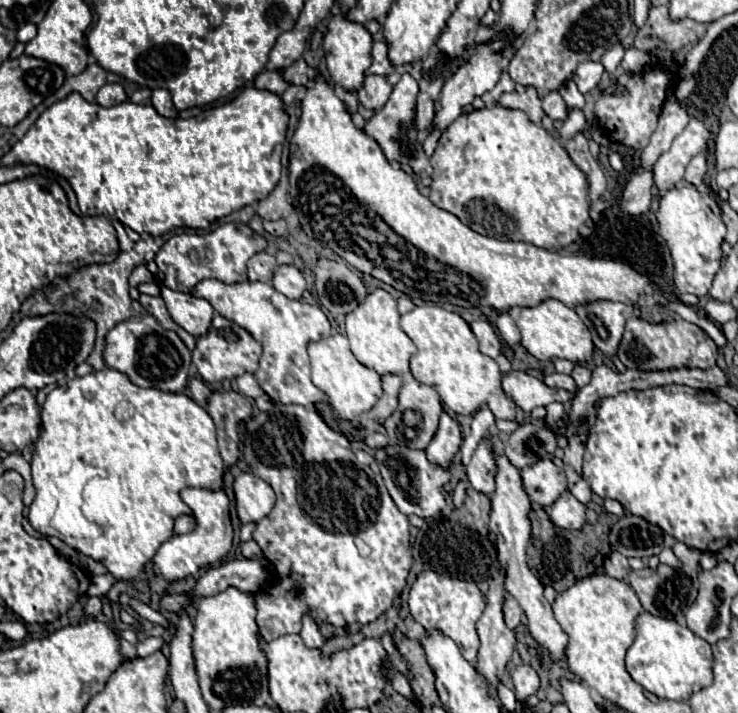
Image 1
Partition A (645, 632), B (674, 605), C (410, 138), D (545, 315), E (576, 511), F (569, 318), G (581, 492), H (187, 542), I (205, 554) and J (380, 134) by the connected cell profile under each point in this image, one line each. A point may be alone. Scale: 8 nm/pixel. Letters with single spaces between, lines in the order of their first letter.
A
B
C J
D F
E
G
H I

